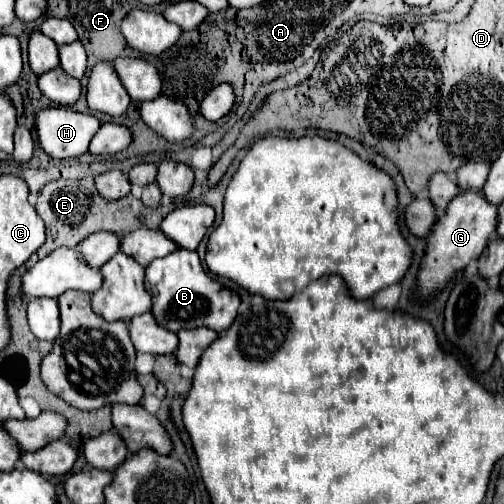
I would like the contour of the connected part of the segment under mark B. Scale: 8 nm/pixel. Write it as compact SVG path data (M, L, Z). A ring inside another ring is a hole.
M177 248L173 254L153 260L153 264L145 268L145 286L153 296L153 316L171 332L179 332L183 326L207 326L221 332L231 326L241 304L241 296L237 292L227 292L229 298L223 294L225 288L209 276L199 254L187 248Z

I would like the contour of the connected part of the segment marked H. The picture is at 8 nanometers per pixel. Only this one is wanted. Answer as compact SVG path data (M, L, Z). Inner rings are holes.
M63 106L41 110L35 124L39 142L51 158L73 158L83 154L93 134L101 128L101 122L93 114L75 112Z

